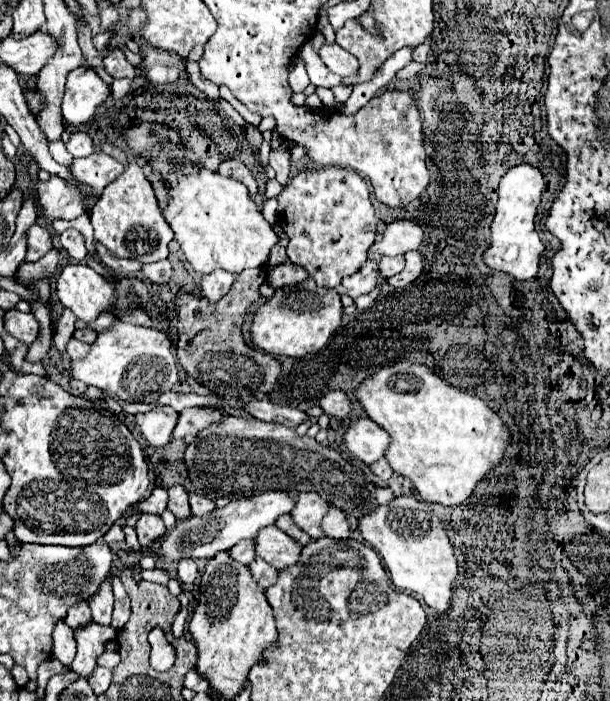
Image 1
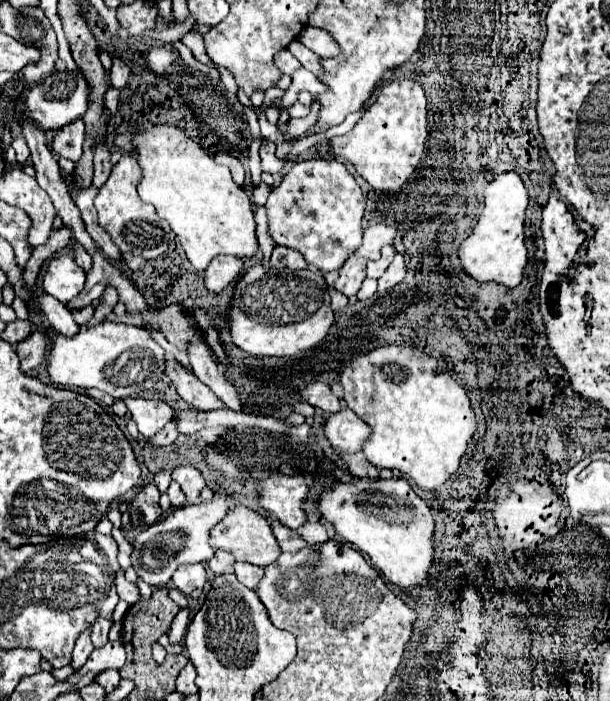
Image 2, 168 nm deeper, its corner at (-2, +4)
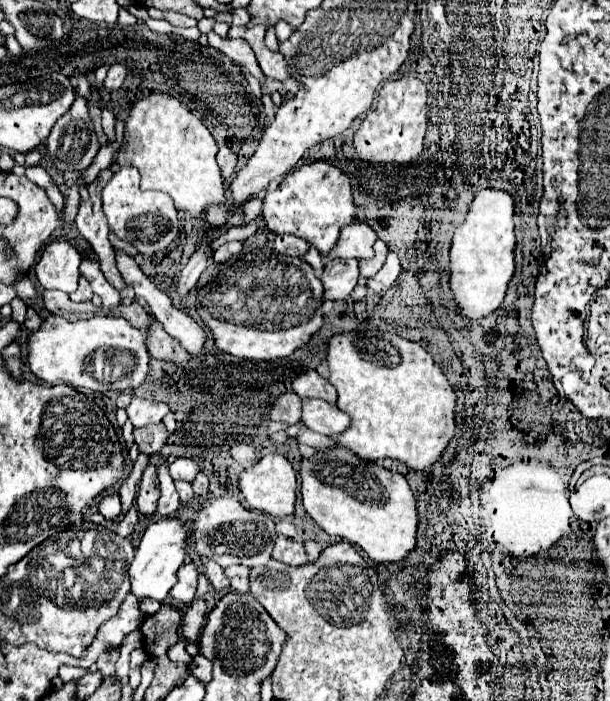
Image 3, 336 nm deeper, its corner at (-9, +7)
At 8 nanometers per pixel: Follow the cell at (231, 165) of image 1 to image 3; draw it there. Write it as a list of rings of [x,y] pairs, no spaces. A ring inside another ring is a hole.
[[[221,145],[219,153],[217,153],[217,163],[219,163],[219,169],[221,169],[221,175],[223,175],[225,183],[229,183],[233,179],[233,175],[235,175],[237,155],[227,145]]]

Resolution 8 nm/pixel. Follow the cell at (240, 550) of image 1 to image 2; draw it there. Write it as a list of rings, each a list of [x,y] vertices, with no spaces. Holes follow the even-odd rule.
[[[216,550],[216,556],[208,562],[208,566],[214,574],[226,574],[226,572],[232,572],[234,562],[236,560],[226,550]]]

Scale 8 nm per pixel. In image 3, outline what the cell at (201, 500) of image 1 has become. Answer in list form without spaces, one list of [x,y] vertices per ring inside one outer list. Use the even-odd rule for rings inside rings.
[[[175,459],[171,465],[169,465],[169,469],[171,469],[171,477],[173,479],[183,479],[183,481],[187,481],[187,483],[193,483],[193,479],[195,479],[195,475],[199,473],[199,465],[195,463],[195,461],[191,461],[191,459]]]

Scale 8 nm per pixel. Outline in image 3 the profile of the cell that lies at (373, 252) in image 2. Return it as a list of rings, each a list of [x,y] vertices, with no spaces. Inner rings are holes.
[[[355,221],[339,233],[339,243],[331,249],[331,255],[325,255],[325,259],[333,257],[355,257],[355,259],[367,259],[373,257],[373,243],[377,241],[375,231],[361,221]]]

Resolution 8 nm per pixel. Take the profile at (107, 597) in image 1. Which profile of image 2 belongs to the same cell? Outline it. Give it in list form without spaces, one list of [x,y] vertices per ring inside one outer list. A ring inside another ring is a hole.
[[[96,618],[94,626],[92,626],[92,644],[94,648],[100,648],[108,642],[108,630],[112,626],[112,620],[106,618]]]

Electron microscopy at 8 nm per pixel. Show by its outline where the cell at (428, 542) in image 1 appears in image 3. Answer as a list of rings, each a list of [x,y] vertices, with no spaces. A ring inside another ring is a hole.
[[[331,447],[325,451],[317,451],[313,457],[301,459],[301,499],[305,511],[329,537],[339,537],[341,541],[359,547],[367,553],[369,559],[377,563],[401,561],[415,547],[417,507],[407,479],[397,471],[389,471],[373,461],[359,459],[349,449]]]

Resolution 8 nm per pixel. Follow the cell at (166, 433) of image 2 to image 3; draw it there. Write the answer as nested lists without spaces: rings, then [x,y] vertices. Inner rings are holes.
[[[163,423],[151,425],[151,427],[133,429],[133,441],[137,443],[139,453],[155,455],[167,443],[167,429],[165,429]]]

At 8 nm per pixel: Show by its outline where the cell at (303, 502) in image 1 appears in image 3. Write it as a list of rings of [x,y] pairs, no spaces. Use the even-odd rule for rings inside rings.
[[[269,453],[269,455],[263,455],[261,461],[257,461],[251,469],[245,469],[239,473],[239,491],[243,493],[243,497],[251,509],[269,513],[271,517],[277,517],[277,519],[283,519],[283,517],[293,515],[293,509],[295,509],[297,475],[295,475],[291,463],[283,455]]]

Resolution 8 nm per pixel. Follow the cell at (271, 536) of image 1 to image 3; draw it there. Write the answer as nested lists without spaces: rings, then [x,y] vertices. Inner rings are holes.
[[[209,497],[203,501],[201,509],[197,511],[191,523],[191,539],[199,557],[211,559],[221,567],[229,567],[233,563],[257,567],[265,565],[271,559],[277,531],[269,515],[263,515],[255,509],[245,509],[233,497]]]

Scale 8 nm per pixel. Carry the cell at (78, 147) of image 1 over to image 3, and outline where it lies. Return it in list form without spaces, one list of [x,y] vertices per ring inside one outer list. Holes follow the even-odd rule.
[[[75,93],[75,103],[71,105],[71,111],[67,111],[67,115],[63,115],[59,123],[55,123],[55,127],[51,129],[51,135],[47,137],[47,153],[51,155],[59,171],[83,171],[95,159],[99,147],[101,145],[97,141],[97,135],[89,117],[87,101],[79,93]]]

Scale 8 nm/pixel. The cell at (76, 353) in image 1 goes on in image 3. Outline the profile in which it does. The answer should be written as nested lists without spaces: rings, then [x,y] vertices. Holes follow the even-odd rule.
[[[21,275],[21,277],[17,279],[15,289],[17,289],[17,295],[19,295],[21,299],[25,299],[25,301],[33,301],[33,299],[37,297],[37,289],[35,289],[35,285],[31,283],[31,279],[29,279],[27,275]]]

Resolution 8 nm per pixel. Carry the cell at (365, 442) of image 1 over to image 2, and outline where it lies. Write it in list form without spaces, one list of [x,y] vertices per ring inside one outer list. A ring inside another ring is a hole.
[[[348,408],[326,418],[324,436],[332,442],[334,448],[340,448],[344,452],[360,452],[364,442],[368,440],[368,434],[372,434],[372,428]]]

